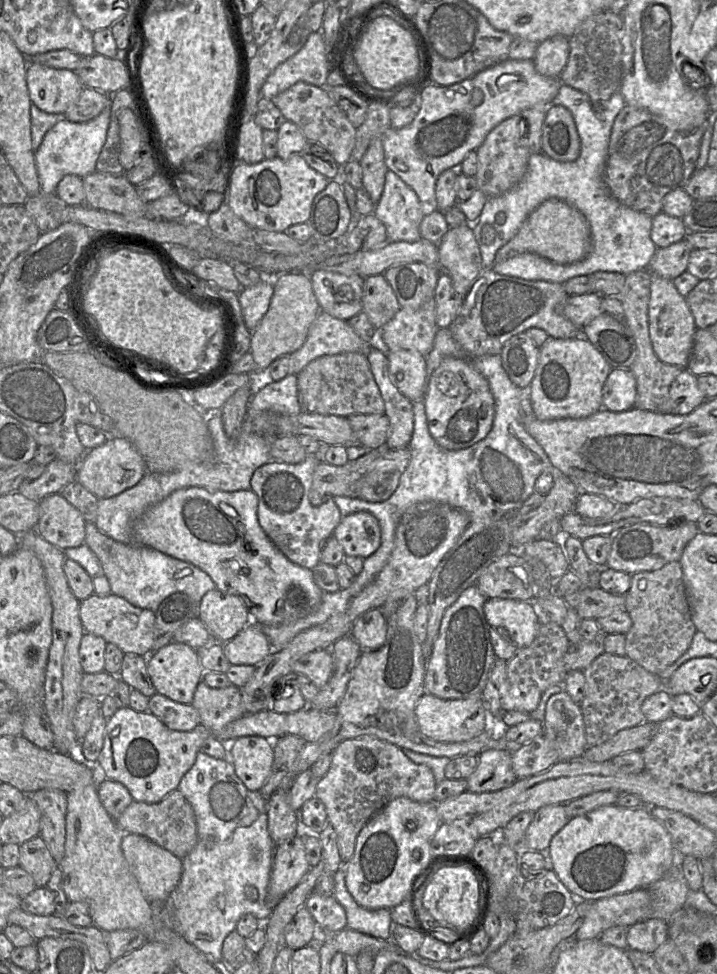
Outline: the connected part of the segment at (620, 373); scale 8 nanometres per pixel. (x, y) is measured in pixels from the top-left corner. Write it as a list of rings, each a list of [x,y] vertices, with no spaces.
[[[612,369],[602,390],[602,406],[613,412],[626,411],[635,406],[637,383],[629,369]]]

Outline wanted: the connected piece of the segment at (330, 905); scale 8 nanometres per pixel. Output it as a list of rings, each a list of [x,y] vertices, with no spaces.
[[[312,893],[307,899],[305,906],[320,931],[337,933],[347,928],[345,909],[334,895]]]

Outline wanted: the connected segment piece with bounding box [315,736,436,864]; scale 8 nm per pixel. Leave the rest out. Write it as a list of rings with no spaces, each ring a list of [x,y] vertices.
[[[362,736],[341,742],[332,753],[331,766],[327,774],[319,780],[315,796],[320,799],[327,812],[328,822],[337,835],[337,843],[343,864],[352,858],[356,839],[369,820],[396,798],[405,797],[418,803],[434,802],[436,782],[429,767],[411,761],[403,750],[389,742],[373,736]]]

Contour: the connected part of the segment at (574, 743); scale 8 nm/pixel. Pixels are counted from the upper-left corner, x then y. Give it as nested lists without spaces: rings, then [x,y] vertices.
[[[565,690],[549,698],[542,724],[543,735],[557,751],[559,761],[583,756],[588,746],[582,711]]]

